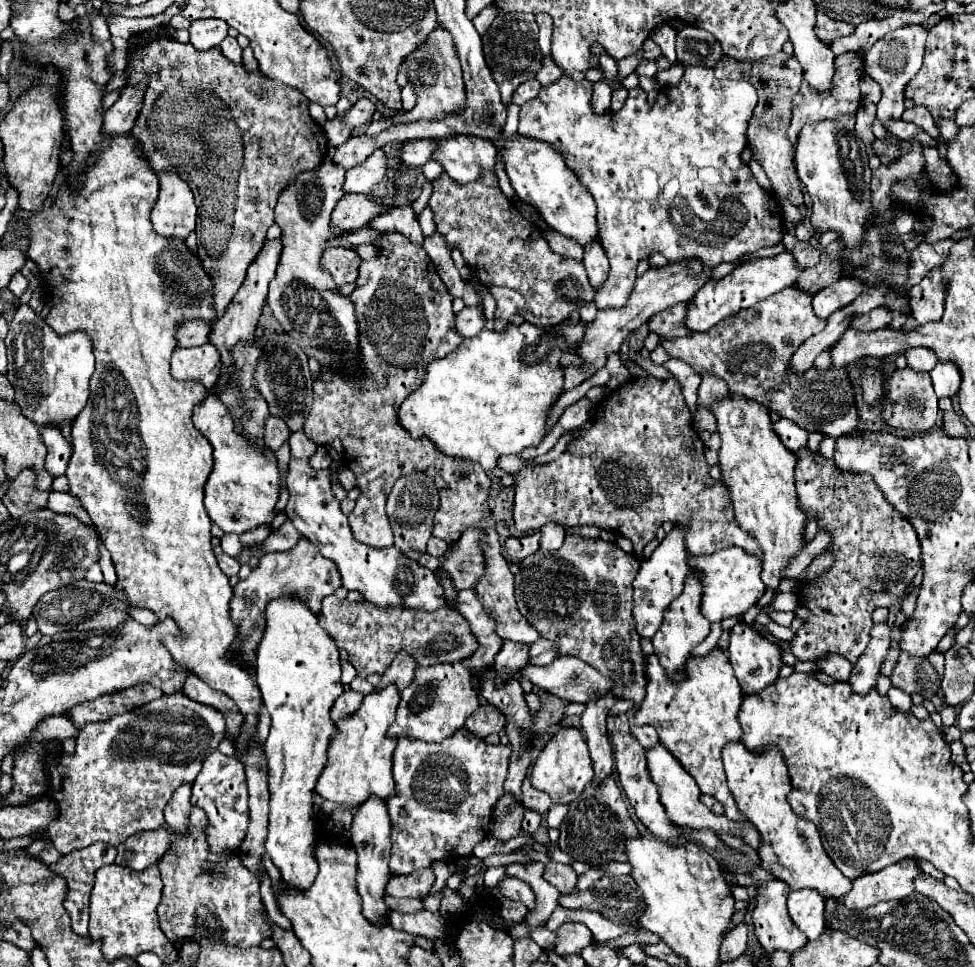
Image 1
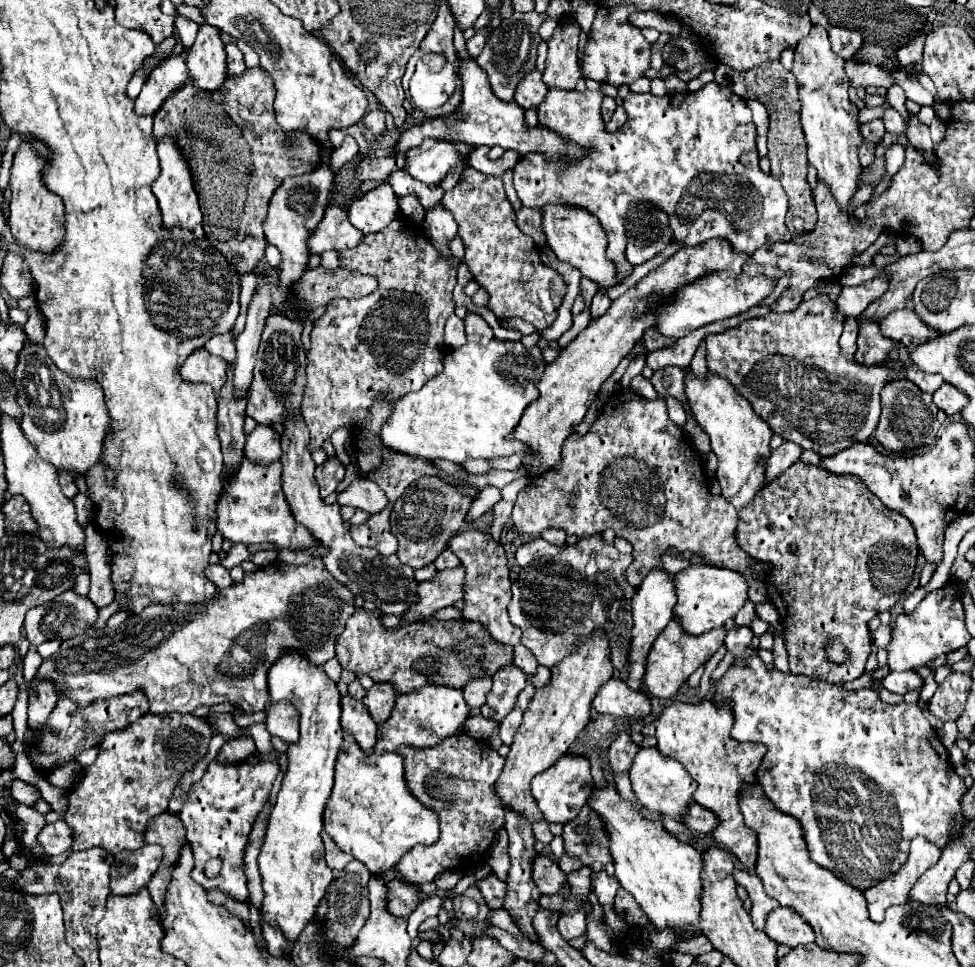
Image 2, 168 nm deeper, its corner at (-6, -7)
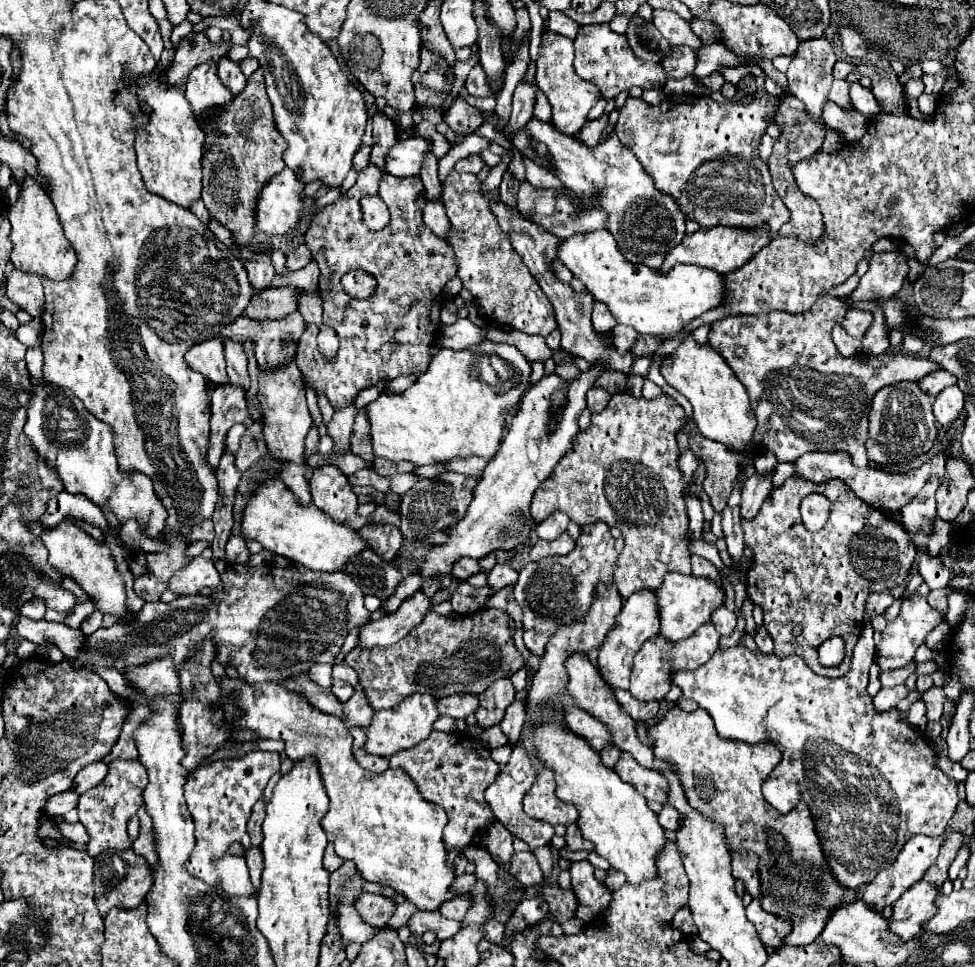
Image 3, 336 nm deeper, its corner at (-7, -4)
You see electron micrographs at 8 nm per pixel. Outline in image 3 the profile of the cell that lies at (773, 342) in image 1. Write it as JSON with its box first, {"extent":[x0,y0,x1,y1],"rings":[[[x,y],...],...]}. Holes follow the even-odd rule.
{"extent":[709,295,941,469],"rings":[[[821,295],[815,305],[809,309],[809,311],[803,311],[803,313],[783,313],[783,311],[775,311],[775,313],[757,313],[757,315],[729,315],[721,321],[715,321],[711,325],[711,331],[709,331],[709,345],[713,349],[717,349],[717,353],[727,361],[727,365],[733,369],[733,373],[737,375],[737,379],[743,383],[743,387],[747,389],[747,395],[749,395],[749,401],[751,401],[751,409],[755,413],[755,419],[757,419],[757,427],[755,427],[755,433],[753,433],[753,439],[751,439],[751,447],[755,449],[769,449],[775,453],[777,461],[779,463],[791,463],[795,461],[797,457],[801,457],[803,453],[809,453],[809,451],[843,451],[851,457],[851,461],[855,461],[855,465],[859,469],[867,469],[869,467],[869,461],[867,461],[867,451],[865,451],[865,439],[867,439],[867,425],[869,425],[869,417],[865,417],[865,411],[869,411],[869,405],[871,405],[871,399],[873,395],[887,387],[887,385],[895,385],[899,381],[921,381],[925,375],[931,375],[935,371],[939,371],[941,367],[935,365],[933,361],[929,361],[929,357],[907,357],[907,355],[889,355],[889,353],[883,353],[883,355],[865,355],[865,353],[859,353],[855,357],[841,357],[841,353],[837,351],[837,347],[833,345],[831,341],[831,329],[827,327],[835,327],[839,325],[841,317],[843,317],[845,309],[841,305],[841,301],[833,295]]]}

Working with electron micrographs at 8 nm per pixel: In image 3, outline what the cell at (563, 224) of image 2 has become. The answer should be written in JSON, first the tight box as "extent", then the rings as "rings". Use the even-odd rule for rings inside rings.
{"extent":[557,229,725,335],"rings":[[[605,229],[575,233],[561,241],[557,257],[567,265],[573,277],[581,279],[595,301],[611,309],[617,323],[631,325],[645,335],[679,333],[691,319],[715,309],[725,299],[723,277],[717,271],[697,265],[675,265],[667,273],[659,273],[643,263],[631,263],[621,255],[615,237]]]}

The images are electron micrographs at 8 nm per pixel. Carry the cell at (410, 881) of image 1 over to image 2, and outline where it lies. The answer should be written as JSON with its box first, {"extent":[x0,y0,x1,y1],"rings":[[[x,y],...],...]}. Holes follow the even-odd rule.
{"extent":[388,880,420,918],"rings":[[[404,880],[388,882],[388,910],[394,916],[408,918],[420,904],[420,888]]]}

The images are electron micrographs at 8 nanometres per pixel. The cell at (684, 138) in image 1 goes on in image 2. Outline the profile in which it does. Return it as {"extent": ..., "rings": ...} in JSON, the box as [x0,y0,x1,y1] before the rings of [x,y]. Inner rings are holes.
{"extent":[514,82,792,284],"rings":[[[708,82],[704,88],[696,90],[696,92],[682,92],[682,94],[666,94],[666,96],[654,96],[654,94],[634,94],[630,92],[628,98],[624,100],[624,108],[626,108],[626,114],[628,114],[628,120],[624,126],[620,126],[616,132],[608,132],[606,130],[606,124],[600,116],[600,102],[602,102],[602,94],[600,92],[592,92],[592,90],[586,90],[586,92],[576,92],[576,90],[558,90],[558,88],[550,88],[544,102],[538,106],[538,122],[544,126],[544,128],[550,128],[552,132],[556,132],[558,136],[562,136],[564,140],[570,140],[572,144],[578,144],[580,148],[584,148],[586,156],[578,158],[578,160],[546,160],[540,152],[534,152],[534,154],[526,154],[516,166],[514,166],[514,186],[516,186],[516,192],[518,192],[518,198],[524,206],[542,206],[542,204],[548,204],[548,202],[558,202],[558,204],[574,204],[574,206],[582,206],[586,210],[590,210],[602,224],[606,236],[608,236],[608,248],[606,248],[606,256],[616,264],[616,276],[618,276],[618,284],[622,284],[634,270],[634,266],[626,260],[626,212],[640,204],[640,202],[650,202],[658,208],[662,208],[668,218],[670,218],[670,230],[672,230],[672,242],[678,242],[680,248],[694,248],[706,240],[712,240],[712,238],[722,238],[722,240],[728,240],[734,248],[734,252],[738,254],[754,254],[760,246],[764,244],[772,244],[772,242],[788,242],[792,238],[792,234],[788,232],[786,224],[784,224],[784,218],[786,218],[786,212],[788,212],[788,198],[786,198],[786,192],[782,190],[780,182],[770,176],[770,174],[764,174],[760,168],[758,168],[758,158],[756,158],[756,124],[752,122],[752,110],[746,102],[746,98],[730,92],[730,88],[726,86],[720,86],[716,82]]]}

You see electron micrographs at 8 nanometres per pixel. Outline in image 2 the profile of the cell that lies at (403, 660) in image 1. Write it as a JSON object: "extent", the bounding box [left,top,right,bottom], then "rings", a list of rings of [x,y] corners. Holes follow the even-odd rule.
{"extent":[364,684,398,724],"rings":[[[374,684],[368,690],[368,694],[364,696],[364,704],[368,706],[376,724],[382,724],[388,720],[396,704],[396,698],[398,698],[398,692],[394,692],[394,684]]]}

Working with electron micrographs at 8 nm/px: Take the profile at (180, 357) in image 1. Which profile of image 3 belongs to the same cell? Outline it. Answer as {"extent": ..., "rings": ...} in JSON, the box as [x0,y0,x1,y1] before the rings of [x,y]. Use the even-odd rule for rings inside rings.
{"extent":[185,339,227,385],"rings":[[[207,339],[207,341],[201,341],[201,343],[193,345],[185,353],[185,361],[189,363],[191,369],[201,373],[205,379],[209,379],[217,385],[227,383],[221,339]]]}

